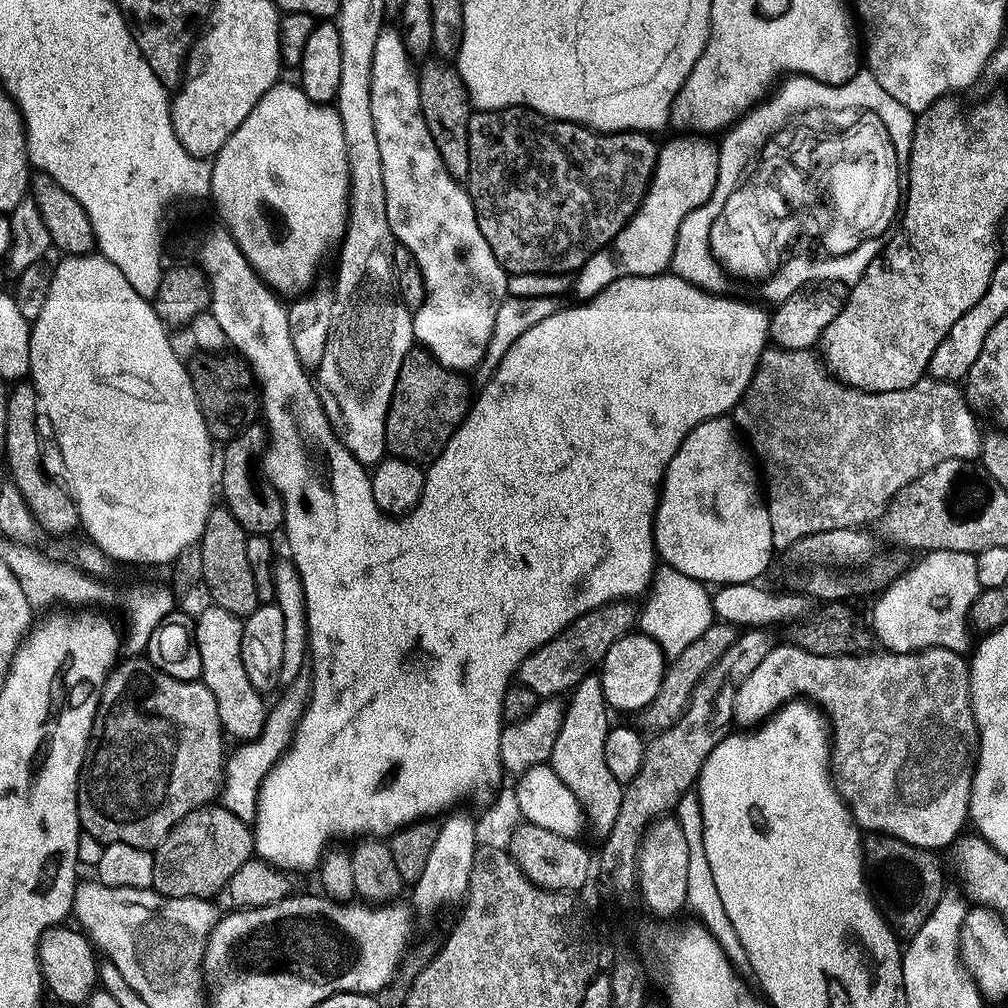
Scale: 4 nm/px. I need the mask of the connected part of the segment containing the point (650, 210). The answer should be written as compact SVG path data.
M681 135L660 147L656 159L655 174L648 186L647 194L639 206L639 210L632 215L626 226L612 239L611 245L596 251L591 258L575 273L574 292L579 301L590 300L597 296L606 286L620 281L622 277L652 277L663 275L670 267L674 250L676 249L680 223L686 214L703 209L704 204L715 195L716 184L721 177L720 154L717 146L706 136Z

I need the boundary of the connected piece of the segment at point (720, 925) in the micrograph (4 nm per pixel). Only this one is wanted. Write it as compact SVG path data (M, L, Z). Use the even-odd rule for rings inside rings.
M685 794L674 809L674 817L686 836L689 846L690 864L687 867L687 907L693 908L700 915L700 920L705 924L707 931L715 938L725 955L732 962L745 959L744 947L740 945L738 934L734 926L730 926L730 918L726 918L726 910L722 910L722 898L718 898L718 886L714 886L714 874L710 874L710 862L706 862L706 850L704 849L704 827L702 826L702 810L700 809L700 797L695 794Z

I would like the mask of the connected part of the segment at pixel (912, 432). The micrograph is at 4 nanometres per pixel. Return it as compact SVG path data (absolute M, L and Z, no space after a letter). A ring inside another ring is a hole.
M775 346L764 349L742 398L730 413L735 427L748 435L747 443L759 467L764 467L762 480L765 485L768 483L766 503L776 550L786 550L810 534L868 526L871 520L879 521L905 486L938 466L938 462L975 461L982 439L975 415L955 383L925 378L906 390L864 392L840 383L813 349L786 350Z

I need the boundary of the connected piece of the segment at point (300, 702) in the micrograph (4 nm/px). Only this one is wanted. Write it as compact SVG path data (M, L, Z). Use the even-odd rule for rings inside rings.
M301 674L294 682L285 687L278 702L269 707L265 715L263 730L253 740L243 741L236 746L236 750L229 753L225 761L224 782L221 785L221 805L230 810L235 817L249 824L255 821L257 798L260 784L268 776L269 770L284 755L292 743L292 735L301 714L307 708L311 699L312 679L309 675Z

